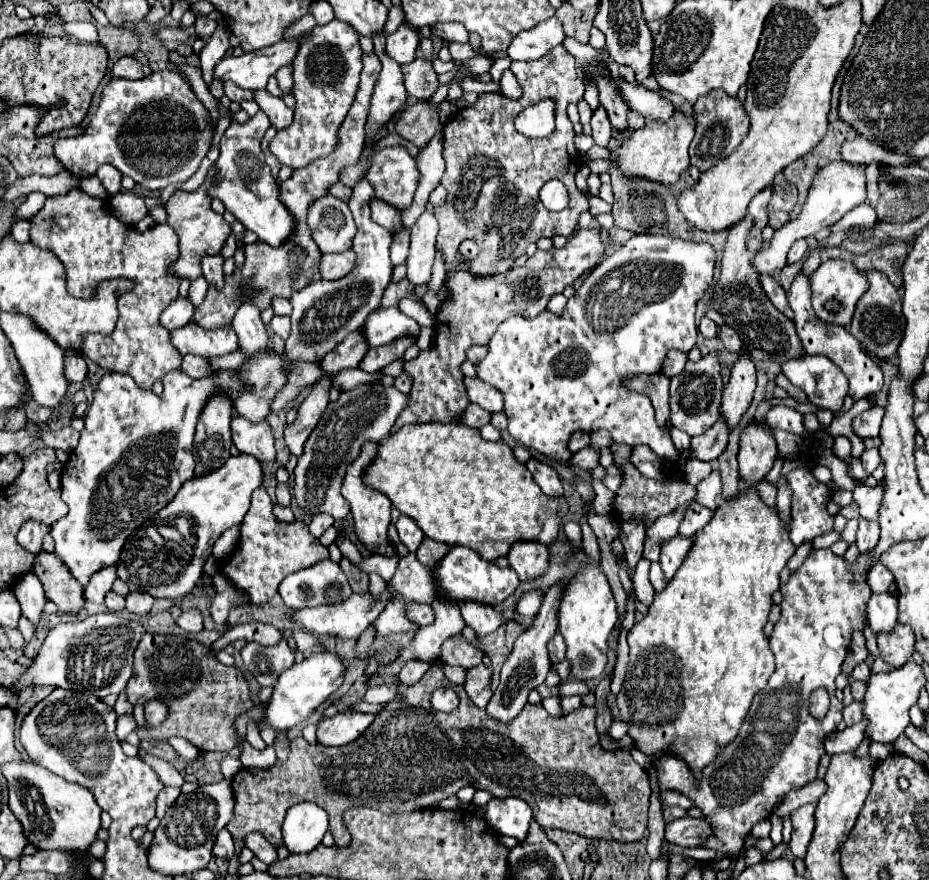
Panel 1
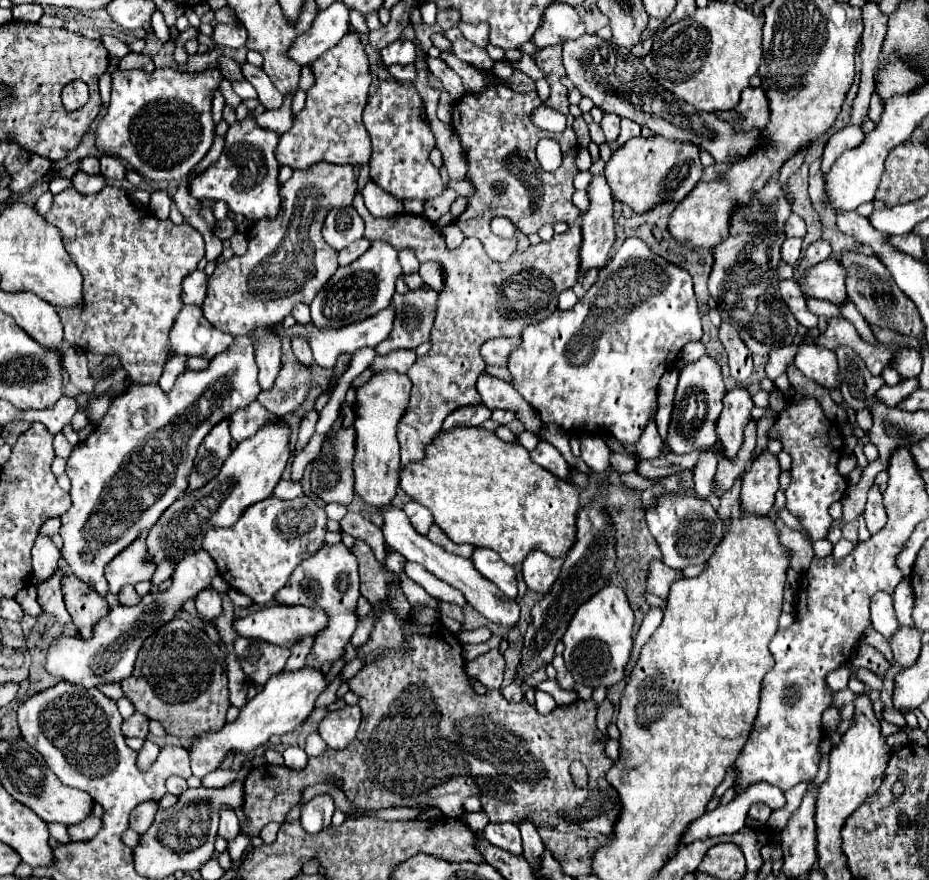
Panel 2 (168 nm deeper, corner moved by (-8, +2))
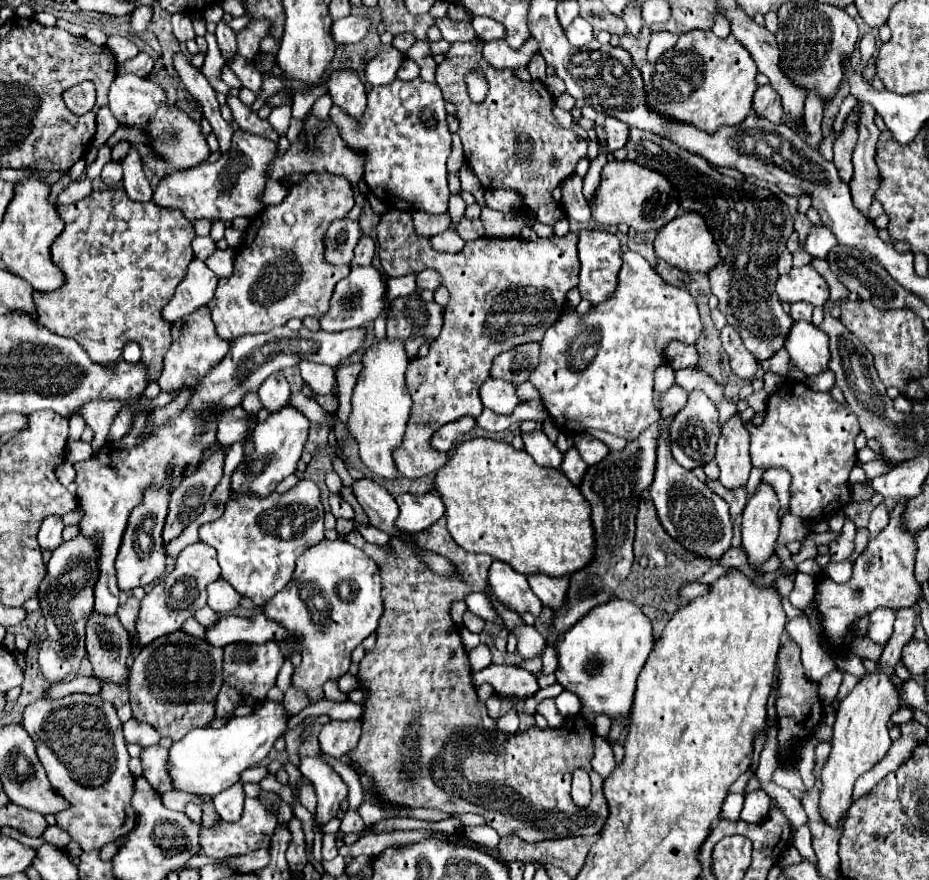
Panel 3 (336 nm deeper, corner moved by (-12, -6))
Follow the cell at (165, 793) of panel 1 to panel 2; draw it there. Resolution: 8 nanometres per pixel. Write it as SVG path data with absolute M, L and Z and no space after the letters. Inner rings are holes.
M170 776L170 778L166 780L166 790L168 790L170 794L174 794L174 796L180 796L186 788L188 788L188 786L186 786L186 780L184 780L184 778Z

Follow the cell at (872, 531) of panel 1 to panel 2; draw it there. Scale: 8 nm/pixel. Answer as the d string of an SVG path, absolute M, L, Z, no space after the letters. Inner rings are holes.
M876 484L868 492L868 504L866 504L864 518L866 518L866 526L868 526L870 534L876 534L876 532L880 532L886 526L886 520L888 518L886 518L886 510L882 506L880 488Z

